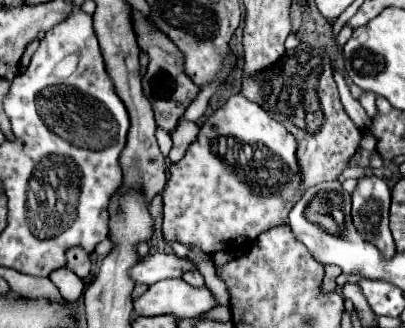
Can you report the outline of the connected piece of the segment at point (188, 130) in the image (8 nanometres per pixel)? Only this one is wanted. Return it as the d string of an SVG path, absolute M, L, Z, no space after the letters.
M180 120L180 124L174 128L174 132L172 132L170 136L172 136L172 140L174 140L174 146L172 146L168 158L170 158L172 162L178 162L178 160L184 156L186 148L196 140L196 136L198 136L198 126L196 126L194 122Z

